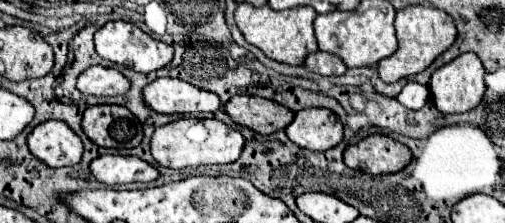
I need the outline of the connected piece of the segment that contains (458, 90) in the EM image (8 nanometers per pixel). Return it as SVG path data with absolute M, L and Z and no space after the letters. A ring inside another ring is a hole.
M461 54L453 62L433 72L429 90L433 104L443 114L467 112L475 108L485 94L485 68L477 54Z

